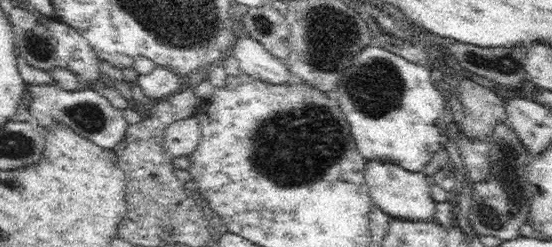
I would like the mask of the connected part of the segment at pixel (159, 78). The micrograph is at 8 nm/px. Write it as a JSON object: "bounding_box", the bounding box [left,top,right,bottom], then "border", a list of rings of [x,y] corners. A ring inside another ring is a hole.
{"bounding_box":[135,66,186,101],"border":[[[156,66],[150,73],[138,75],[135,84],[140,86],[140,90],[151,101],[166,100],[178,92],[178,86],[182,84],[183,77],[186,76],[176,76],[167,68]]]}

